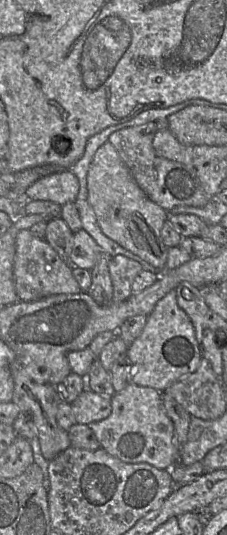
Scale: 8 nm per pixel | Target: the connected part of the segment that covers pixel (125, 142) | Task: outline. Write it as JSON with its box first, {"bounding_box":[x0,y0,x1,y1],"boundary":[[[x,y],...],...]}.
{"bounding_box":[104,122,209,211],"boundary":[[[156,122],[132,125],[131,127],[112,132],[104,145],[106,143],[112,145],[121,161],[128,168],[134,184],[150,201],[157,204],[161,209],[170,211],[179,206],[201,207],[207,204],[209,202],[208,194],[201,187],[199,180],[192,169],[188,168],[183,163],[160,157],[155,153],[152,146],[152,140],[157,129],[158,123]]]}

